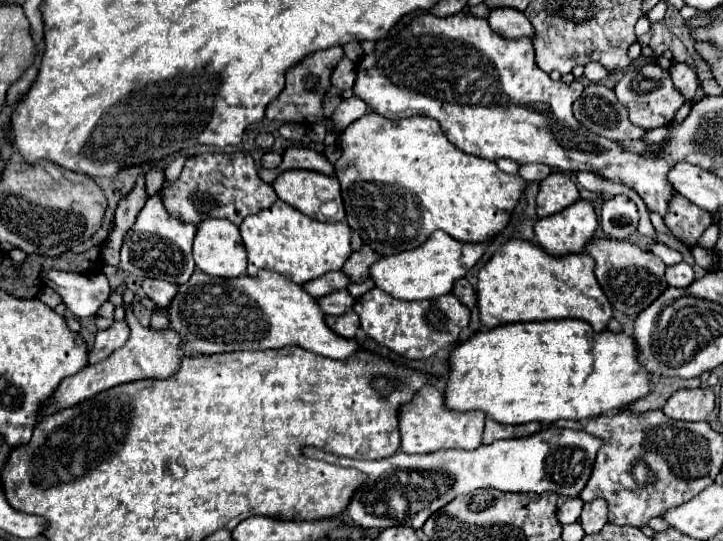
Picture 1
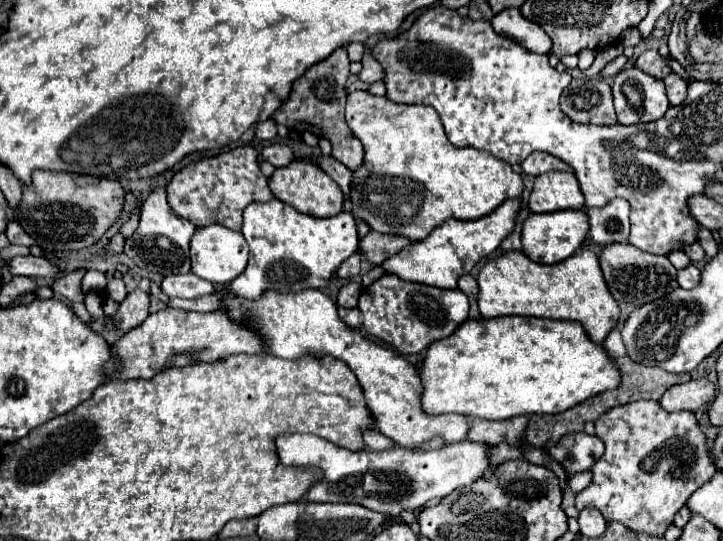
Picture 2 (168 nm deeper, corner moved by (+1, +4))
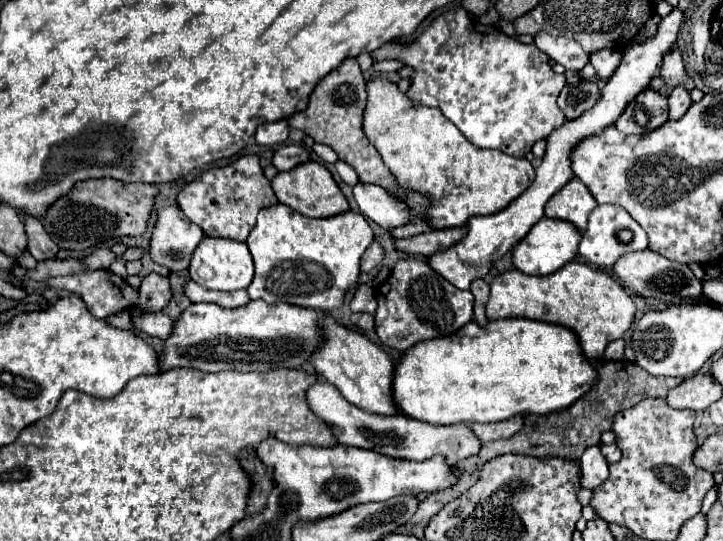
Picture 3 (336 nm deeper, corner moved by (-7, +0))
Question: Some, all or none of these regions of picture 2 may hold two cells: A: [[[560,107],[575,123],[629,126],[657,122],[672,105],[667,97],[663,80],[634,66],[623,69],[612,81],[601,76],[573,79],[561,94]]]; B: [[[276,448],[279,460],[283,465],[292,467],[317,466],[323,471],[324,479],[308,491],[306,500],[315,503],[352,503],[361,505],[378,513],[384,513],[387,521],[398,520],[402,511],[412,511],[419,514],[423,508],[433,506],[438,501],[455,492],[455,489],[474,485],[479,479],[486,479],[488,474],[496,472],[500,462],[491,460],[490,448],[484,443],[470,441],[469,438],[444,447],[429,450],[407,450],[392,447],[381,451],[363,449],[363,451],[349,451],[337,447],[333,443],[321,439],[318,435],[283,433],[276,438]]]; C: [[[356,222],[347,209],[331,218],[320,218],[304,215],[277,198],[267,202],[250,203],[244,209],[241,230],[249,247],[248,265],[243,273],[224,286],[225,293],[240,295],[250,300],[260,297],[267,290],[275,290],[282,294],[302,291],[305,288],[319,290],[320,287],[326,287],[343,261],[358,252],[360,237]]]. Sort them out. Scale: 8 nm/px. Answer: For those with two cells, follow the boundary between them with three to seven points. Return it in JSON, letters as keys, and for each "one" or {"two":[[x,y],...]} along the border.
{"A":{"two":[[611,81],[611,96],[618,123]]},"B":"one","C":"one"}

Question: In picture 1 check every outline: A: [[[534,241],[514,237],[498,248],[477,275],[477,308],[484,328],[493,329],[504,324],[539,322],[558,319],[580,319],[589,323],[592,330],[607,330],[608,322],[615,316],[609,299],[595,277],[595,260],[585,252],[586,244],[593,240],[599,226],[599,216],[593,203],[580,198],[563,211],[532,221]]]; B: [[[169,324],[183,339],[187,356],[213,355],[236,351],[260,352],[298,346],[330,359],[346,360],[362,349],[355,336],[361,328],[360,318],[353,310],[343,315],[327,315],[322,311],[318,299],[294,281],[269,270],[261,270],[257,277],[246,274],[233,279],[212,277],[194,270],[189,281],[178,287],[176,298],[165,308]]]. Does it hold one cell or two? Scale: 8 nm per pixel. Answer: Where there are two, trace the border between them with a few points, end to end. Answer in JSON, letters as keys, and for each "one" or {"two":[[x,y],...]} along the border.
{"A":{"two":[[532,242],[544,248],[554,257],[583,251]]},"B":{"two":[[327,316],[324,320],[333,332],[345,338],[354,338]]}}

